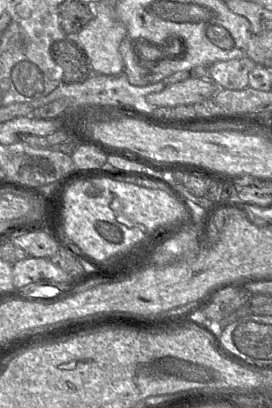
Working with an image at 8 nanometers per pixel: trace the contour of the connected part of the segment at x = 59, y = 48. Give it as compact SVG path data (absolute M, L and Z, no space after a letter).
M56 41L51 45L50 53L61 69L63 83L82 82L93 74L88 59L74 41Z

